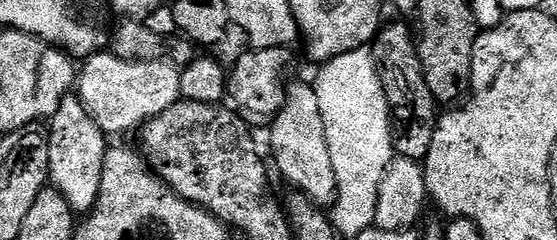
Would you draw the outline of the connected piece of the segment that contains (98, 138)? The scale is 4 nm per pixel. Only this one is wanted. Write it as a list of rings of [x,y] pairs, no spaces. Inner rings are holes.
[[[69,96],[62,100],[58,112],[50,119],[52,130],[47,131],[48,151],[48,180],[51,189],[56,190],[70,204],[70,208],[77,215],[87,215],[88,211],[96,206],[98,188],[102,188],[102,164],[104,163],[104,152],[106,149],[106,135],[98,128],[98,124],[92,122],[92,118],[86,112],[86,108],[80,103],[79,97]]]

